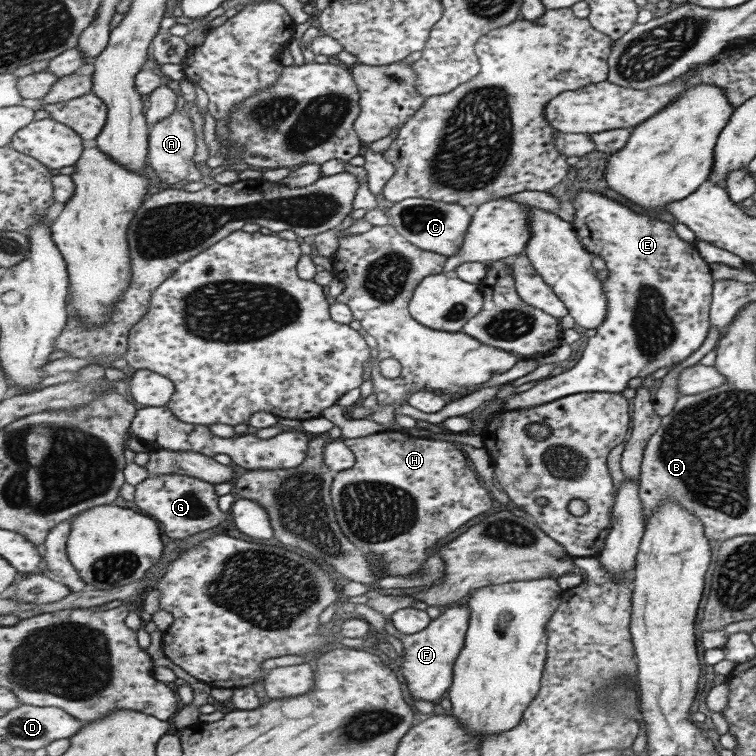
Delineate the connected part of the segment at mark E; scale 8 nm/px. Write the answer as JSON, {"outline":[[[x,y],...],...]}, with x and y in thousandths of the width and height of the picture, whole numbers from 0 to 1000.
{"outline":[[[778,249],[763,251],[757,266],[761,274],[758,300],[763,313],[779,335],[791,337],[802,347],[806,365],[799,370],[800,389],[804,390],[806,413],[800,426],[790,434],[790,442],[778,450],[770,472],[755,485],[733,499],[725,499],[710,505],[701,515],[680,520],[665,532],[667,542],[702,541],[726,532],[766,520],[819,520],[831,512],[837,500],[858,497],[872,487],[885,487],[906,476],[917,468],[935,437],[940,418],[935,418],[935,407],[940,407],[940,364],[931,341],[922,336],[918,323],[901,320],[888,296],[880,296],[880,290],[858,283],[837,280],[837,271],[828,266],[811,265],[790,253]]]}

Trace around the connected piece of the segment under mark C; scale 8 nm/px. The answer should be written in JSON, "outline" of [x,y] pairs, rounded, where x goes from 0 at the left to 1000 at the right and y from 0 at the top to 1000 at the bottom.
{"outline":[[[540,262],[538,266],[521,269],[512,284],[516,296],[540,315],[541,320],[556,325],[560,331],[589,336],[591,340],[602,339],[610,331],[620,299],[624,298],[624,286],[614,272],[563,262]]]}

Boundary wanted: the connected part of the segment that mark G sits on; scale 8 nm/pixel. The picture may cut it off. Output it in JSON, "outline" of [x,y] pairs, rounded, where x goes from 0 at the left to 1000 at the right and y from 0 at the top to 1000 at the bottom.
{"outline":[[[249,628],[200,630],[180,644],[177,664],[184,673],[210,688],[214,701],[220,702],[218,708],[229,714],[245,713],[247,709],[255,709],[257,706],[263,706],[263,704],[284,698],[290,693],[298,692],[303,684],[303,677],[290,675],[290,653],[284,651],[284,640],[266,636],[263,632],[254,632]]]}

